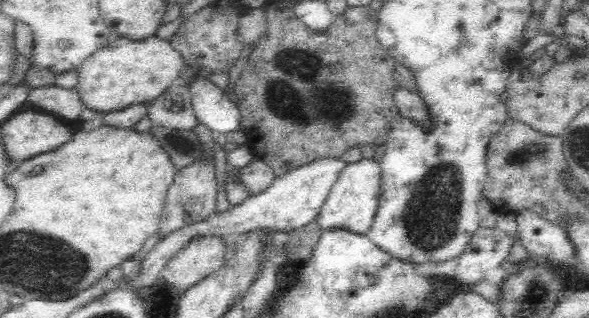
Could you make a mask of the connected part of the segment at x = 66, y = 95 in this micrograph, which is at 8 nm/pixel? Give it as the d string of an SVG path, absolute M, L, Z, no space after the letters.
M56 85L33 89L29 93L28 101L35 108L44 110L45 113L55 114L55 116L61 116L61 118L67 118L67 120L79 119L84 108L75 91Z

